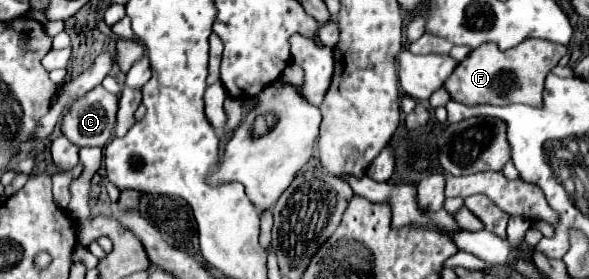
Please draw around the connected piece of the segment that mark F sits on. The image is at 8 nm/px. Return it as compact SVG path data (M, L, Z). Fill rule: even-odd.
M523 41L517 47L501 51L495 43L481 45L473 49L447 77L443 87L447 89L453 101L465 105L511 105L525 103L533 107L543 105L543 81L547 73L559 63L559 59L567 53L565 45L551 41Z

